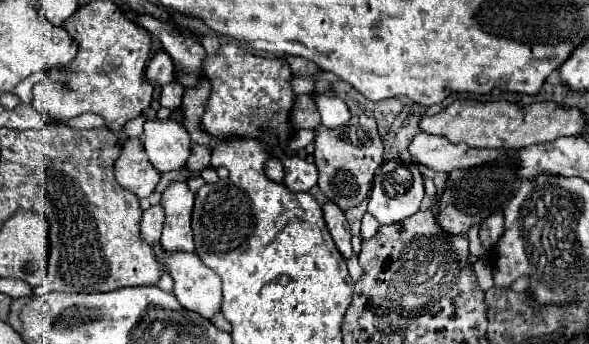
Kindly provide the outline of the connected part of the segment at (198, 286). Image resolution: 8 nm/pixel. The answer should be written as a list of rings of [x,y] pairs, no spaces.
[[[162,251],[162,255],[156,255],[156,261],[166,267],[174,279],[174,295],[178,303],[190,311],[200,313],[202,317],[210,319],[216,311],[220,311],[222,291],[220,291],[220,277],[208,269],[194,253],[178,253],[178,251]]]

